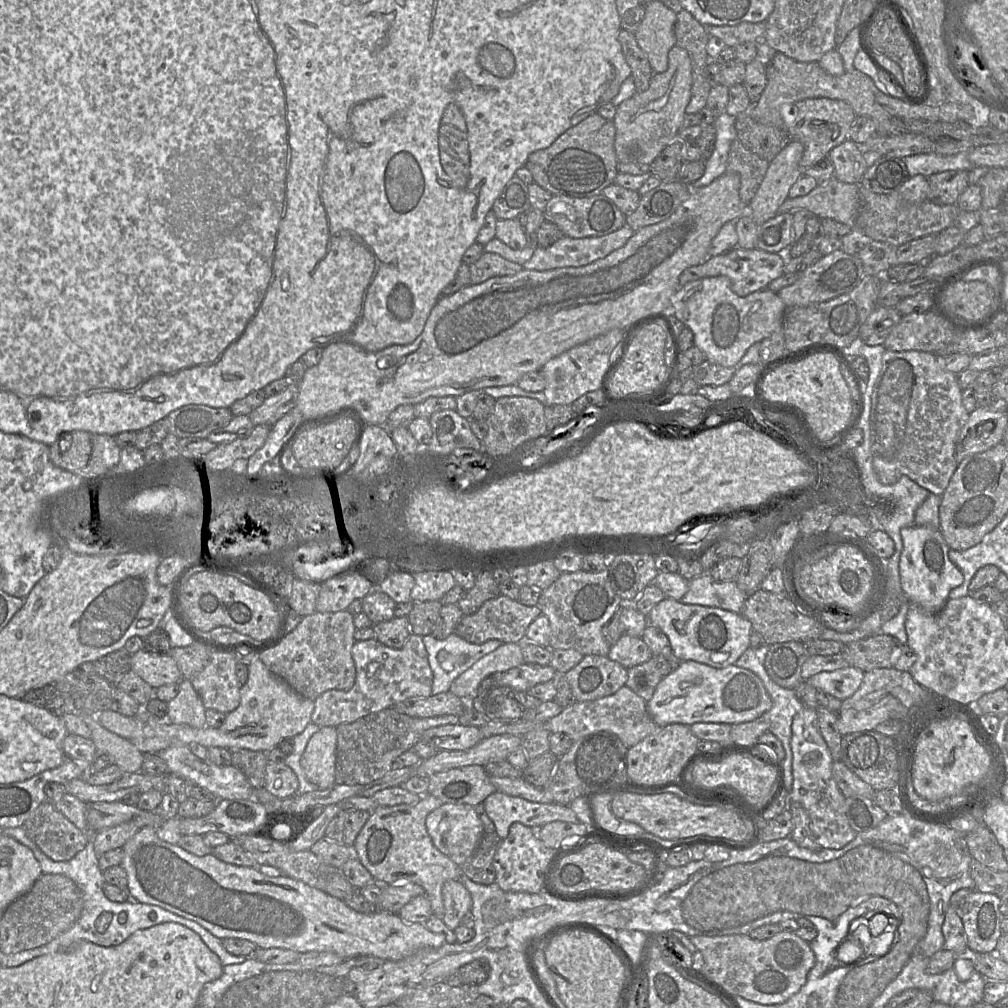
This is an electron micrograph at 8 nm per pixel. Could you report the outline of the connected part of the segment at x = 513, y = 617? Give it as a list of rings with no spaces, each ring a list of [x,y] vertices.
[[[502,594],[489,599],[473,614],[463,615],[454,633],[474,644],[482,644],[497,639],[503,643],[524,642],[529,625],[541,614],[537,605],[527,606],[519,600],[512,600]]]

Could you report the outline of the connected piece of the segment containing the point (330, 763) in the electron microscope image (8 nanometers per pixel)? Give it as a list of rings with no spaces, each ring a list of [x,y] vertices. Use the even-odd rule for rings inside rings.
[[[321,727],[309,739],[300,764],[309,782],[320,790],[335,785],[336,727]]]

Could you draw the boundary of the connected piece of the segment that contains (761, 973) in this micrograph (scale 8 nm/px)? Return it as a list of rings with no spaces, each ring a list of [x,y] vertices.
[[[780,931],[766,940],[754,940],[749,934],[711,937],[696,935],[690,937],[690,940],[704,958],[704,967],[701,974],[705,978],[716,983],[735,998],[740,996],[762,1005],[782,1004],[798,993],[806,983],[808,973],[816,963],[810,944],[794,932]]]

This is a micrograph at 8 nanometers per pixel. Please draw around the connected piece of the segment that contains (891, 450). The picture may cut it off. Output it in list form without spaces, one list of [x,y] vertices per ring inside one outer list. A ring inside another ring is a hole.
[[[886,350],[883,354],[881,371],[872,393],[870,416],[873,467],[882,484],[894,484],[906,475],[930,493],[943,495],[958,467],[956,442],[970,415],[962,403],[963,391],[957,375],[944,369],[943,357],[934,353]]]

